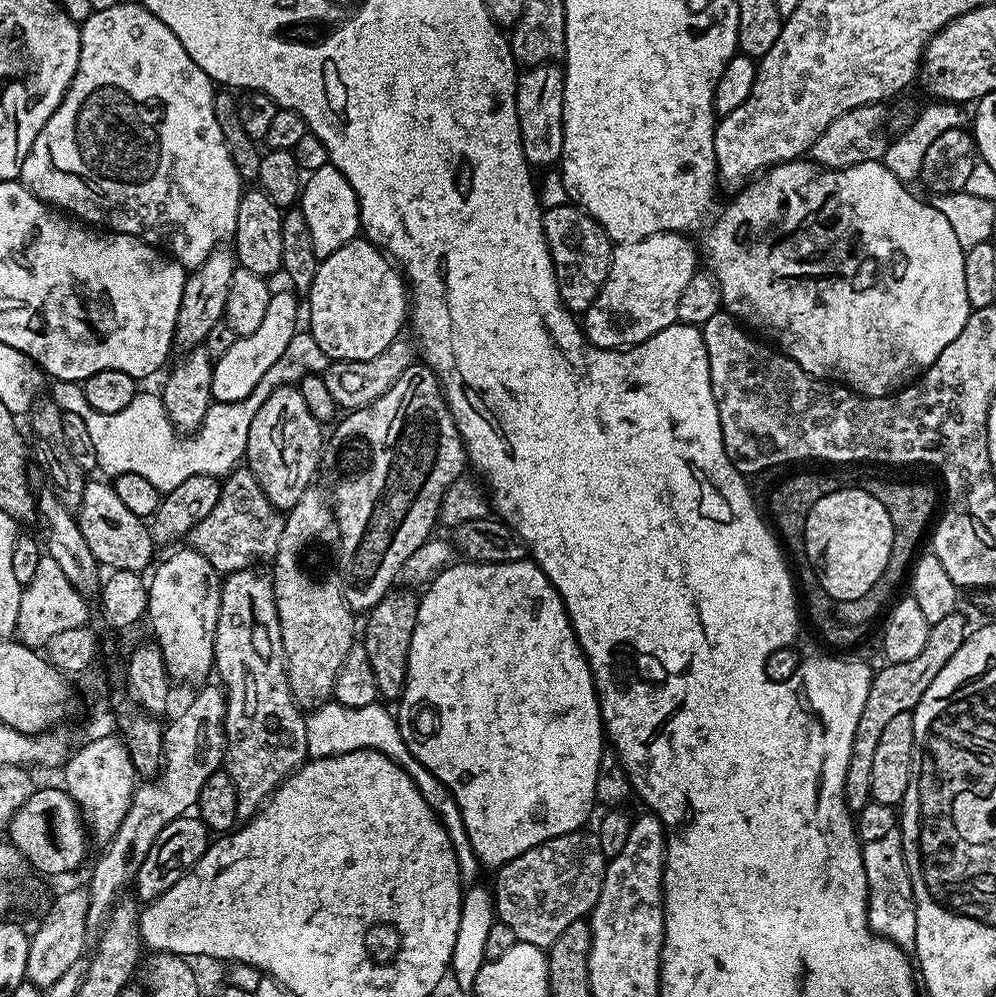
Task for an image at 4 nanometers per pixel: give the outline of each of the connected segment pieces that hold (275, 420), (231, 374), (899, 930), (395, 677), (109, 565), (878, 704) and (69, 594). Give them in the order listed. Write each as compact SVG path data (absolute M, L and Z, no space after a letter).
M278 386L258 406L258 414L254 414L254 422L250 422L250 438L248 439L248 451L246 453L246 467L248 467L274 507L287 510L293 508L306 494L306 490L313 487L316 471L322 468L322 449L325 447L325 437L320 437L321 421L310 414L310 409L306 407L306 398L302 398L299 387Z
M292 290L288 292L273 291L270 298L270 306L266 306L266 314L262 317L262 323L259 324L258 330L254 334L246 334L237 338L234 346L226 350L226 354L215 357L212 366L212 399L218 404L229 404L238 402L242 398L249 396L258 382L262 380L262 374L286 354L286 346L290 346L290 338L298 330L296 319L301 319L302 304L298 299L297 293Z
M899 827L883 838L863 845L864 869L868 883L868 927L877 936L892 940L905 950L916 946L916 903L912 900L912 883L904 857Z
M389 591L387 596L383 596L367 613L368 621L362 624L362 646L374 669L376 685L385 699L393 700L401 695L407 680L410 642L414 638L418 618L417 593L396 591Z
M89 479L84 486L82 502L78 509L82 538L86 538L86 543L90 546L90 554L94 554L94 558L105 569L121 568L143 573L144 567L148 563L149 565L153 563L154 541L149 525L138 514L122 506L122 498L118 498L116 489L111 483L100 480Z
M957 610L946 614L942 622L931 625L928 629L926 646L918 658L910 658L910 662L898 662L897 664L885 663L881 672L877 671L870 682L870 694L866 694L866 706L862 706L862 718L858 718L858 730L854 730L854 738L850 746L850 762L846 766L846 778L844 779L844 801L849 812L855 814L866 806L872 799L870 790L870 777L874 753L878 747L878 741L884 731L884 727L898 714L911 712L917 702L926 694L926 686L934 682L938 670L954 658L958 646L968 636L970 625L964 621L963 611Z
M47 554L41 555L38 571L20 594L15 635L19 642L28 648L43 649L50 642L50 638L62 634L62 630L85 627L89 623L88 604L89 601L72 585L70 578L62 574L58 562L54 562L54 558L50 558Z

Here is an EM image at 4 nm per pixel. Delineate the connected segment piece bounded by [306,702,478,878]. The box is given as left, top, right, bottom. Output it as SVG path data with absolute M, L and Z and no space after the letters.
M329 702L320 708L309 711L306 716L306 742L308 743L309 757L331 756L334 750L369 748L375 752L386 754L394 763L401 764L418 786L422 798L426 798L426 802L436 811L437 816L444 824L444 829L448 831L448 837L451 838L452 845L456 847L461 877L468 878L468 876L474 875L476 868L478 869L478 861L476 855L472 853L472 848L468 845L466 826L462 822L462 814L458 810L456 800L447 786L433 772L426 770L426 766L422 766L422 762L413 758L400 733L399 719L393 713L391 716L382 704L377 702L370 706L351 708L345 704Z

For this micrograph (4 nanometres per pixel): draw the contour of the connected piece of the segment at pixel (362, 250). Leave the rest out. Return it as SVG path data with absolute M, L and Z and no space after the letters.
M357 238L346 242L338 250L323 257L317 263L314 282L309 286L306 299L307 331L311 332L314 342L322 346L329 361L365 360L382 354L390 342L401 335L400 327L405 327L410 316L410 288L399 267L381 249L367 238Z

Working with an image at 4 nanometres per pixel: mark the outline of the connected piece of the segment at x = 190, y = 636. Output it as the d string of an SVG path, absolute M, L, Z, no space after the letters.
M184 546L181 552L166 557L158 564L155 565L157 568L152 580L150 576L147 581L147 623L152 623L152 632L157 640L155 643L169 677L184 684L199 685L209 679L214 668L214 634L220 609L221 573L191 546Z

